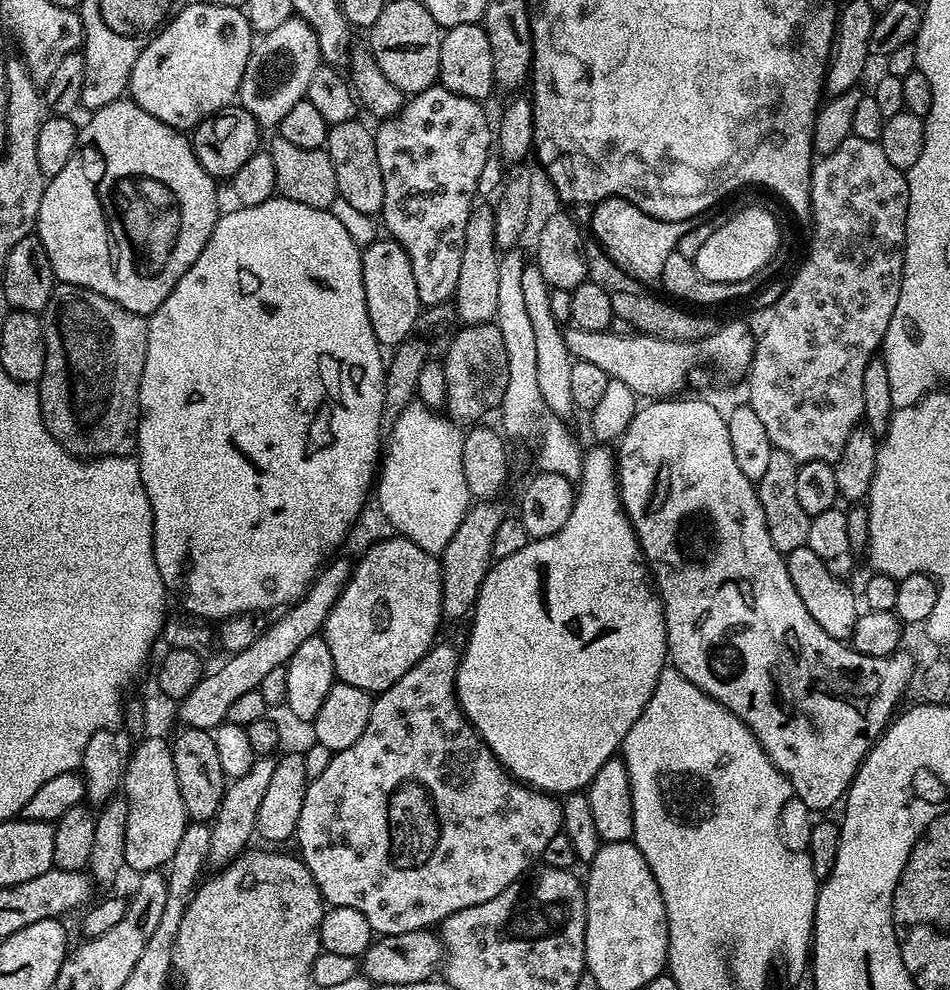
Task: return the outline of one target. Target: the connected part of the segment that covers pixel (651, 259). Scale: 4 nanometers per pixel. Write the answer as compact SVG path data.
M611 196L591 209L592 228L591 235L595 236L604 253L609 256L626 274L633 276L635 280L647 282L659 281L662 274L662 266L666 266L666 258L676 251L678 242L686 230L690 230L693 221L659 220L634 206L623 196Z

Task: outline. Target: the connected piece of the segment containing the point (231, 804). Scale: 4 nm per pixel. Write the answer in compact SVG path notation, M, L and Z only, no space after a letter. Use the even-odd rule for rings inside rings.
M261 756L242 774L242 778L228 780L222 802L218 806L215 816L210 821L210 850L207 863L213 864L213 869L220 870L232 863L241 852L249 847L248 844L256 836L256 815L258 806L262 806L262 797L270 786L270 778L274 774L276 760L272 756Z

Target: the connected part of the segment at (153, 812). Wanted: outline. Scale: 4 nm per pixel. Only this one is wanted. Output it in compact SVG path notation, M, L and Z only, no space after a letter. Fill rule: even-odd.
M152 736L130 752L124 769L122 792L130 806L130 819L126 822L126 862L129 869L136 874L163 869L190 823L188 811L184 809L182 802L182 794L178 790L178 774L174 770L172 745L167 739L164 741L160 736Z

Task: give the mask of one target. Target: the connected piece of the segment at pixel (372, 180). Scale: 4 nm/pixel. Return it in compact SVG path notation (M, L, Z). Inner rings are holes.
M354 119L331 125L328 129L326 151L330 162L334 162L334 178L338 182L339 199L350 202L350 206L362 210L362 214L376 216L384 211L382 170L378 166L373 129L360 123L359 119Z

